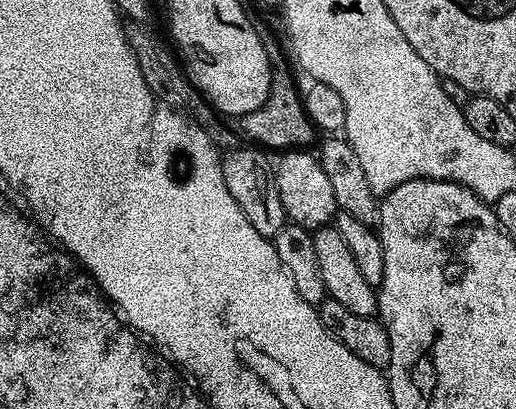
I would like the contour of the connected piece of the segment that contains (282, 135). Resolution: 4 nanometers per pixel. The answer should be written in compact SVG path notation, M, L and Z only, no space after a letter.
M267 27L262 28L261 38L263 39L263 47L267 47L267 59L273 68L273 74L271 75L271 91L267 95L263 107L259 107L255 111L243 115L239 119L239 125L241 125L242 131L253 140L250 142L256 143L266 150L304 150L306 147L309 147L309 144L313 141L315 126L313 120L305 113L305 102L303 100L302 90L299 88L299 85L297 89L296 83L293 82L293 73L289 70L288 63L285 62L285 53L281 50L280 43L273 41L272 31L267 29Z

